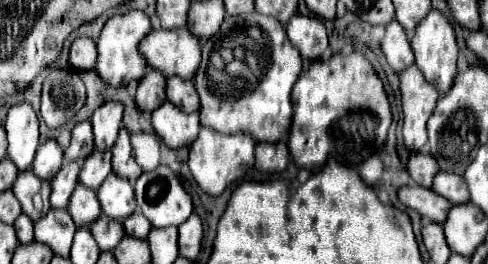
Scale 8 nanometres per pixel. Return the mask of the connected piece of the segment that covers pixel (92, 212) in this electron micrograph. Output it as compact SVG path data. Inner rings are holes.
M76 186L68 212L72 214L72 220L76 226L90 226L100 216L100 202L96 202L96 190L88 190L86 186Z

